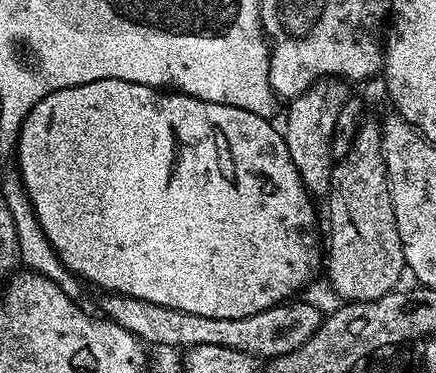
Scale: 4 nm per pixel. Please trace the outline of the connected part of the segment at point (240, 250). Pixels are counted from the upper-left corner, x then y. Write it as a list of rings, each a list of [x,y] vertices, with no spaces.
[[[104,78],[96,82],[88,82],[80,86],[71,88],[56,88],[50,91],[47,96],[28,114],[28,118],[22,124],[22,131],[18,133],[18,146],[16,157],[18,156],[18,172],[20,183],[26,189],[26,196],[34,208],[34,217],[40,222],[40,226],[46,235],[46,241],[54,248],[55,255],[62,261],[66,271],[81,278],[87,285],[95,284],[106,294],[117,294],[119,296],[131,296],[144,302],[152,302],[156,306],[164,306],[172,310],[180,310],[184,314],[200,314],[200,318],[248,318],[248,314],[260,314],[260,310],[275,308],[277,304],[289,301],[293,292],[298,292],[310,280],[310,275],[314,272],[314,244],[302,233],[302,228],[310,228],[314,224],[314,204],[306,187],[302,185],[300,174],[288,154],[285,135],[278,132],[270,125],[271,121],[260,114],[252,114],[252,110],[240,110],[240,106],[228,106],[220,102],[208,102],[195,96],[184,96],[180,92],[170,90],[159,90],[149,88],[136,82],[124,82],[120,78]]]

